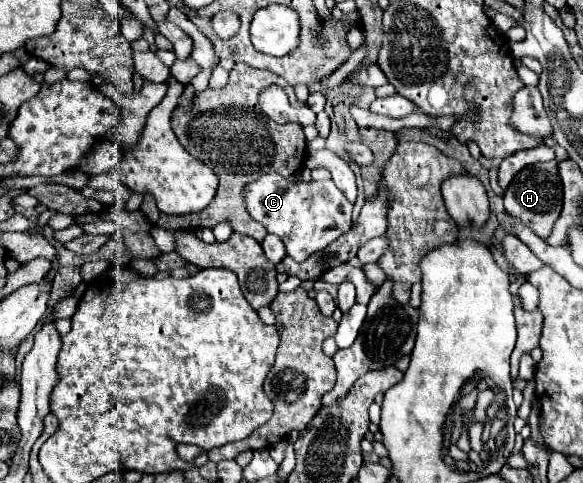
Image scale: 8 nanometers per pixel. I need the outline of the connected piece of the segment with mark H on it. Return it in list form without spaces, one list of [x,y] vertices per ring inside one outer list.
[[[539,162],[533,166],[523,168],[513,182],[509,184],[505,196],[505,210],[515,214],[525,226],[529,226],[535,234],[539,234],[539,238],[547,238],[551,234],[551,228],[555,224],[555,220],[559,218],[561,212],[561,200],[563,200],[563,190],[561,190],[561,182],[559,182],[559,172],[557,172],[557,162]]]

